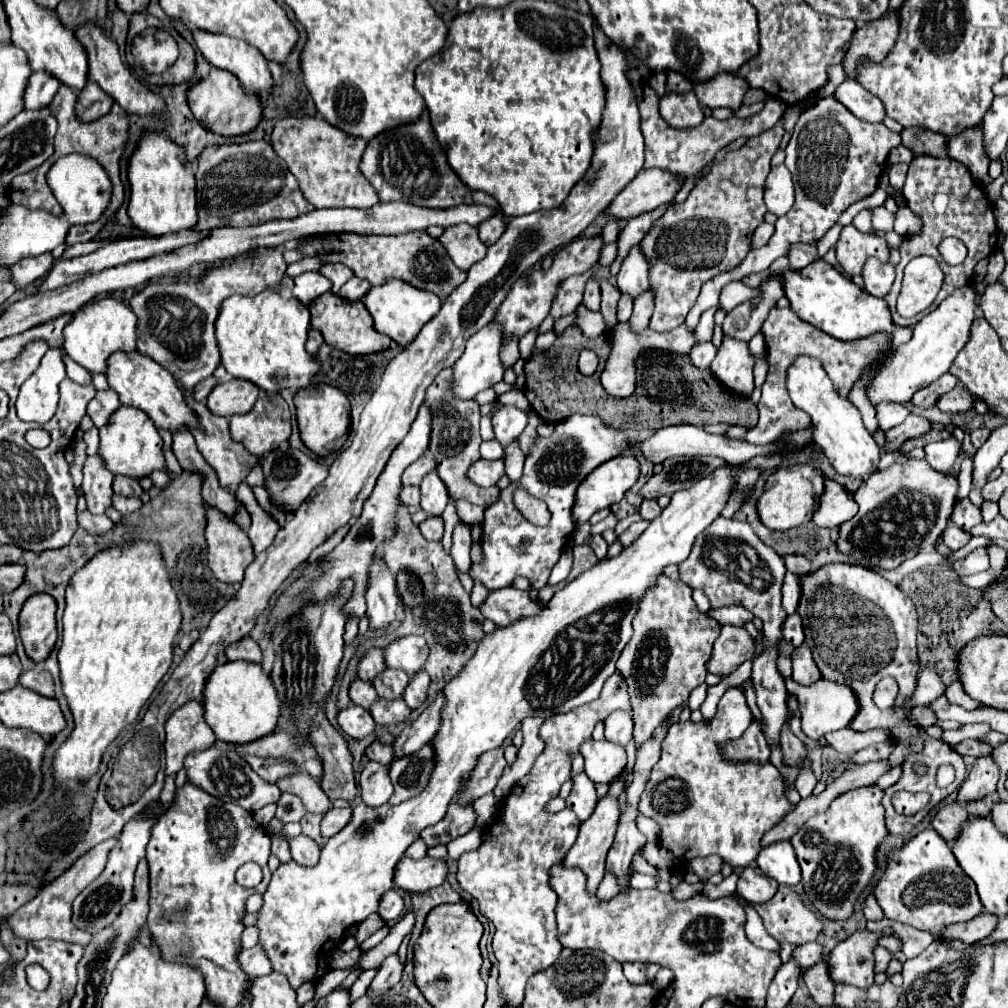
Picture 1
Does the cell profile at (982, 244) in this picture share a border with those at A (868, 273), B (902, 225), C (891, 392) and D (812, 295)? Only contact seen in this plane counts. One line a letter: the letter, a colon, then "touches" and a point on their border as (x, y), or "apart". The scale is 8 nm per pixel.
A: touches (892, 282)
B: touches (917, 216)
C: touches (947, 296)
D: touches (889, 310)

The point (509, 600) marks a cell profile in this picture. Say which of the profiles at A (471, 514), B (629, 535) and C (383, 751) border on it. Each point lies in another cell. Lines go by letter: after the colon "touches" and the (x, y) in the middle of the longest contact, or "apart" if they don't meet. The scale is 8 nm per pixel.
A: apart
B: apart
C: apart

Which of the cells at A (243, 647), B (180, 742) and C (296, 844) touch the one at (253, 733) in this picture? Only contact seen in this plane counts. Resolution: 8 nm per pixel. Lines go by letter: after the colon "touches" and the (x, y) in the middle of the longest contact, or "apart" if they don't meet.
A: touches (244, 660)
B: touches (206, 722)
C: apart

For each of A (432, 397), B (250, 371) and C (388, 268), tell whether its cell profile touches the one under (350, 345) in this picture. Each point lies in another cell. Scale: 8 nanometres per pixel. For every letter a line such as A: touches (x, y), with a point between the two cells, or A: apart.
A: apart
B: touches (310, 316)
C: apart

